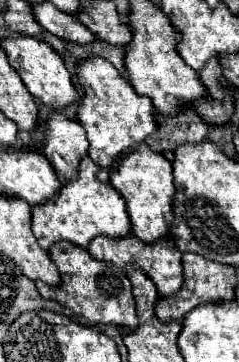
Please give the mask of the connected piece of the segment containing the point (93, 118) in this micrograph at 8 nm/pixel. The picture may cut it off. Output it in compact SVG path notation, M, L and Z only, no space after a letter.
M92 57L80 63L78 81L84 87L84 99L78 107L78 119L86 129L90 149L90 159L100 165L100 181L110 185L110 171L116 161L120 161L130 149L138 147L158 131L158 123L154 119L154 107L148 97L134 93L132 85L102 57Z

